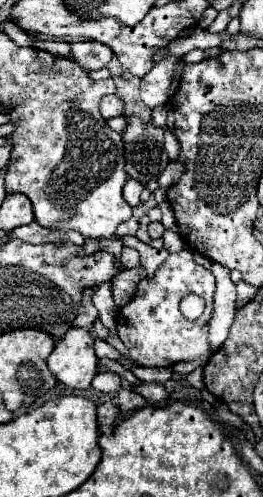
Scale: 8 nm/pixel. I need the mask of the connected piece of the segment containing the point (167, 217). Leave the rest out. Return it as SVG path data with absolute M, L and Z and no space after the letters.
M162 202L162 204L158 204L158 208L162 210L162 226L164 226L166 230L178 232L176 218L174 218L174 214L172 214L172 208L170 208L170 204L168 204L168 202Z

